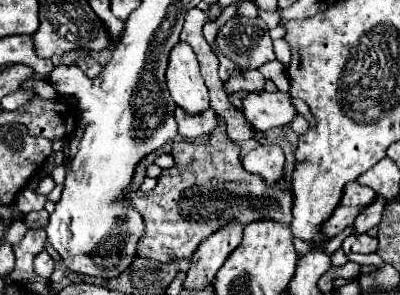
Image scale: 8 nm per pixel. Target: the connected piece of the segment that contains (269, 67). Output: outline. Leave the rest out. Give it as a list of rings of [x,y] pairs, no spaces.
[[[277,60],[265,63],[258,71],[267,80],[272,80],[279,91],[285,92],[290,88],[290,83],[287,75],[287,66]]]

